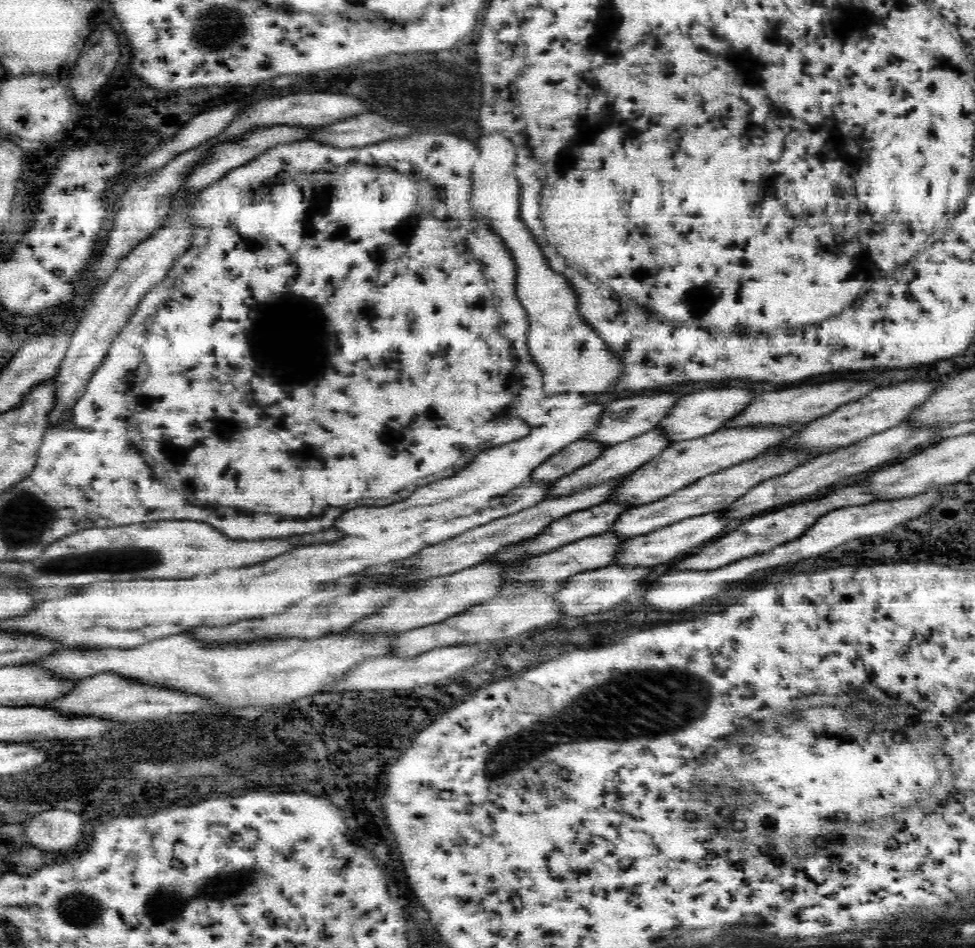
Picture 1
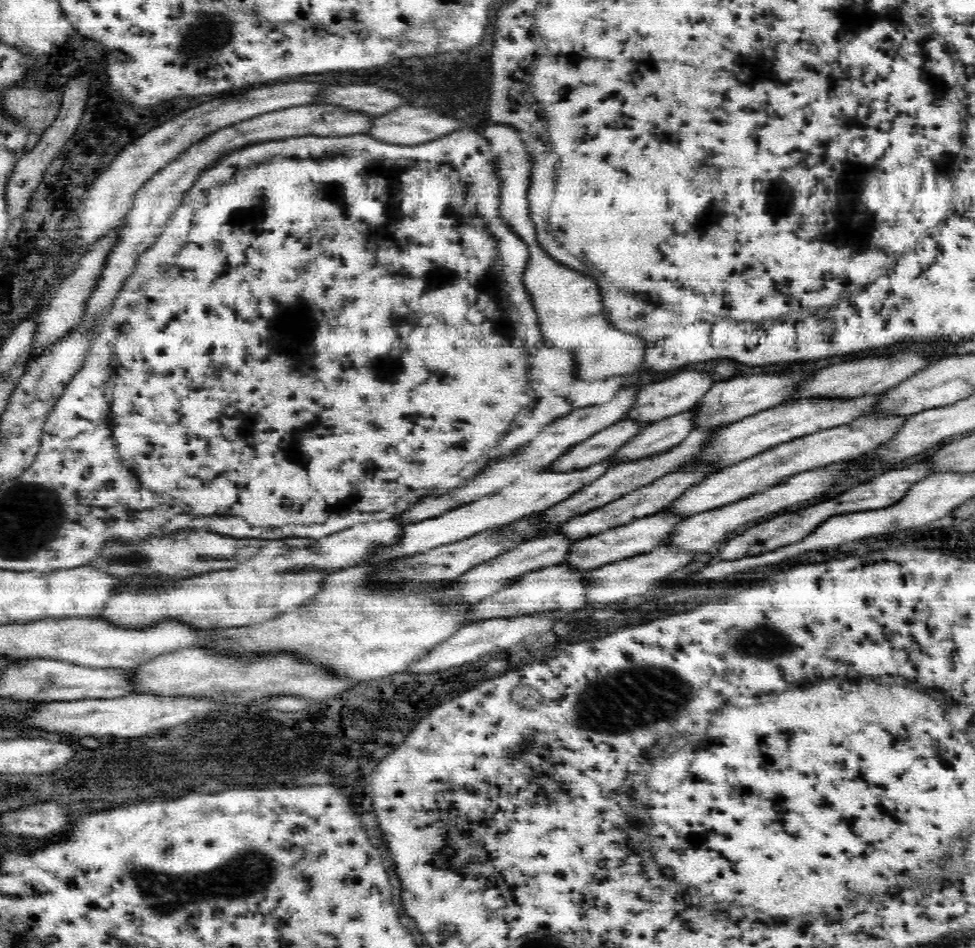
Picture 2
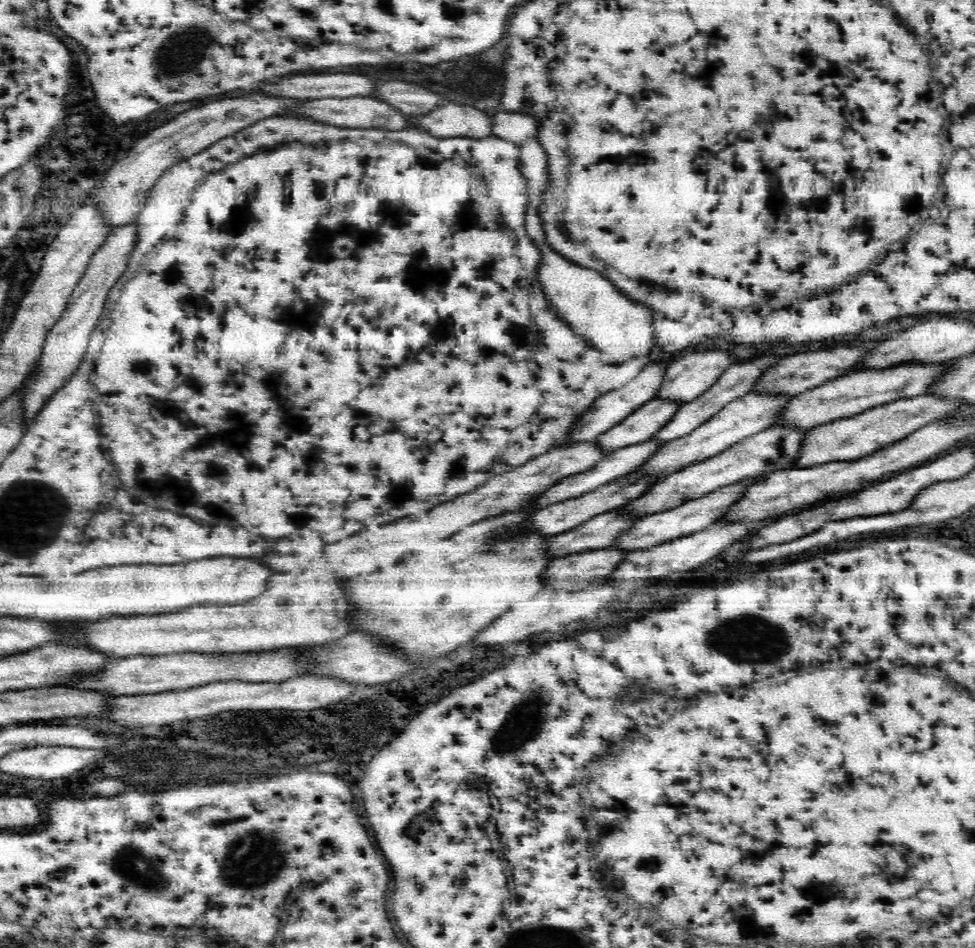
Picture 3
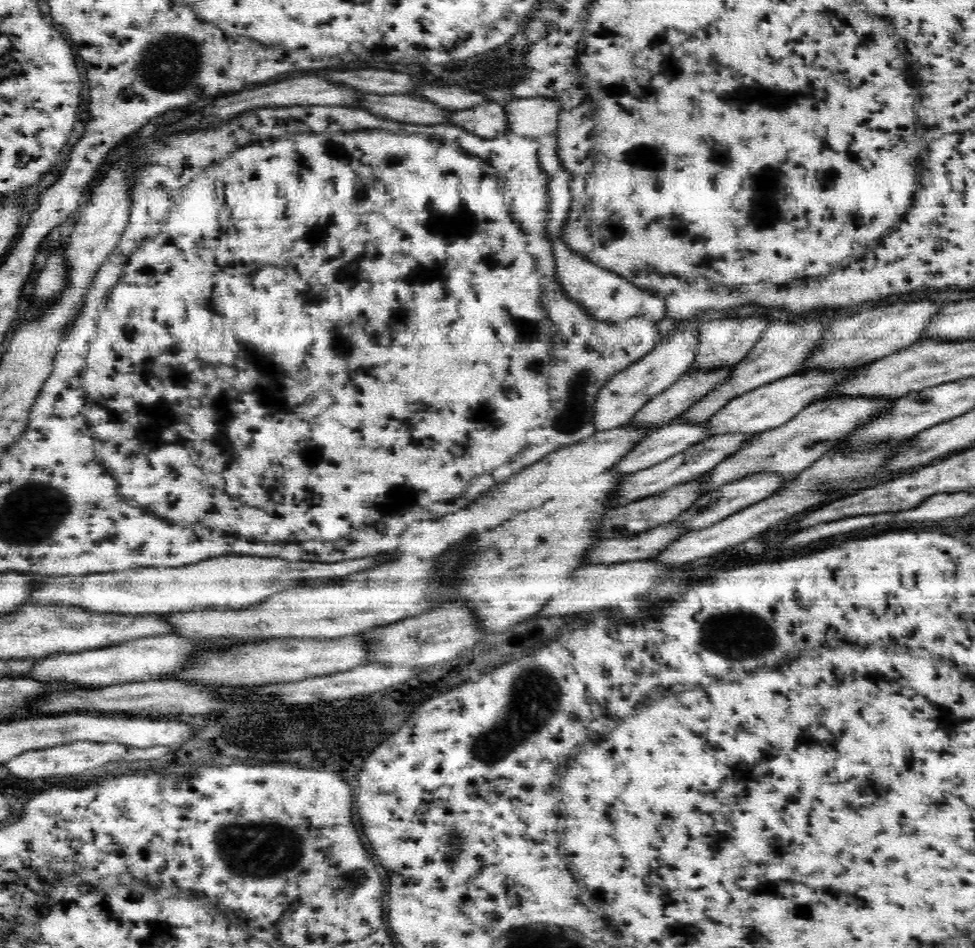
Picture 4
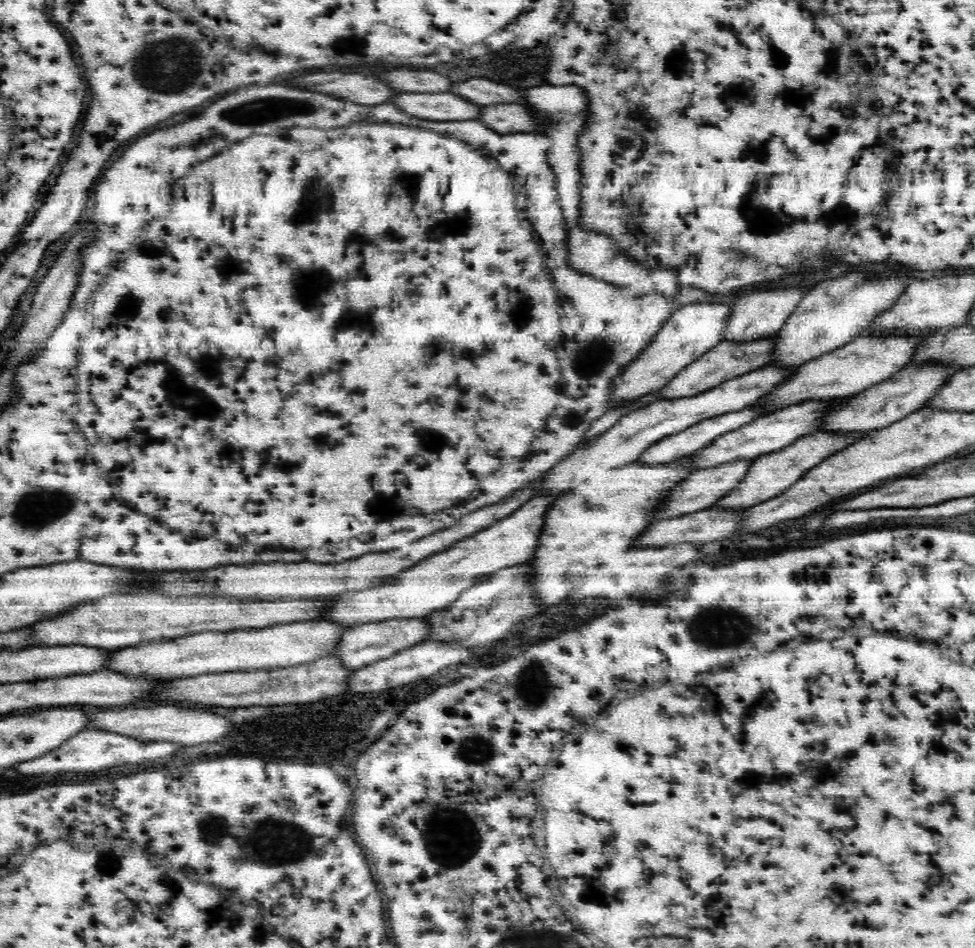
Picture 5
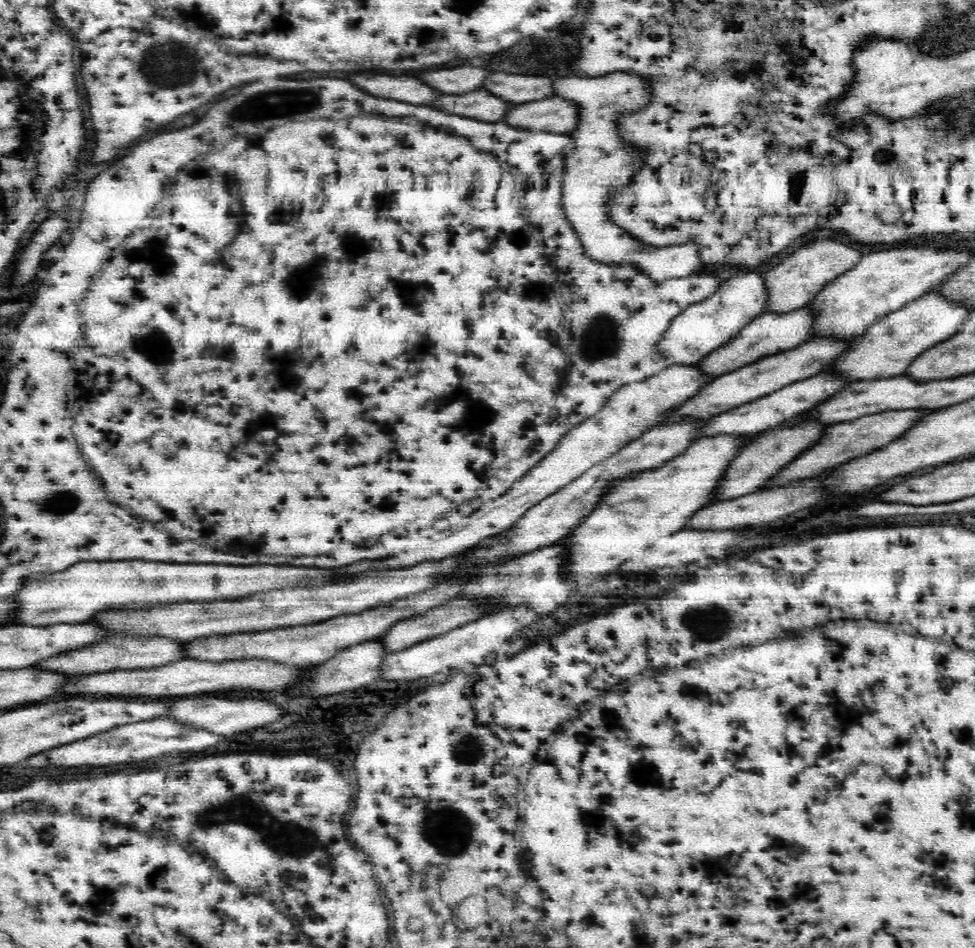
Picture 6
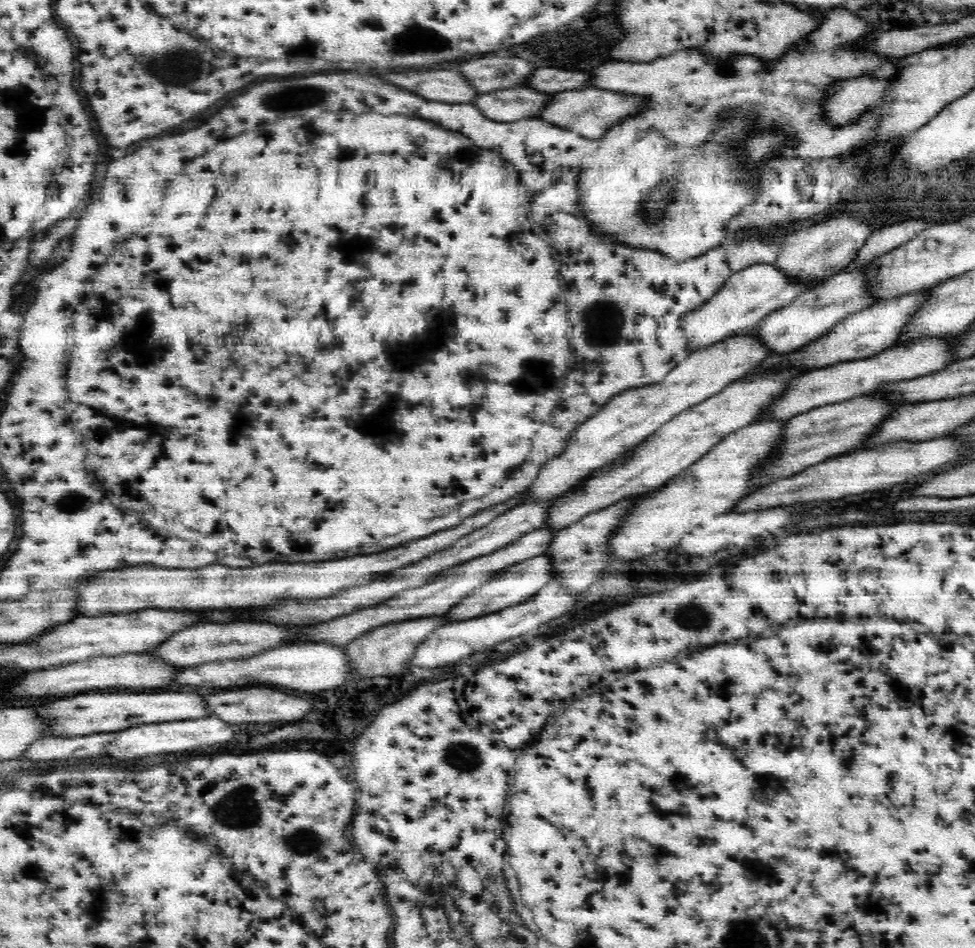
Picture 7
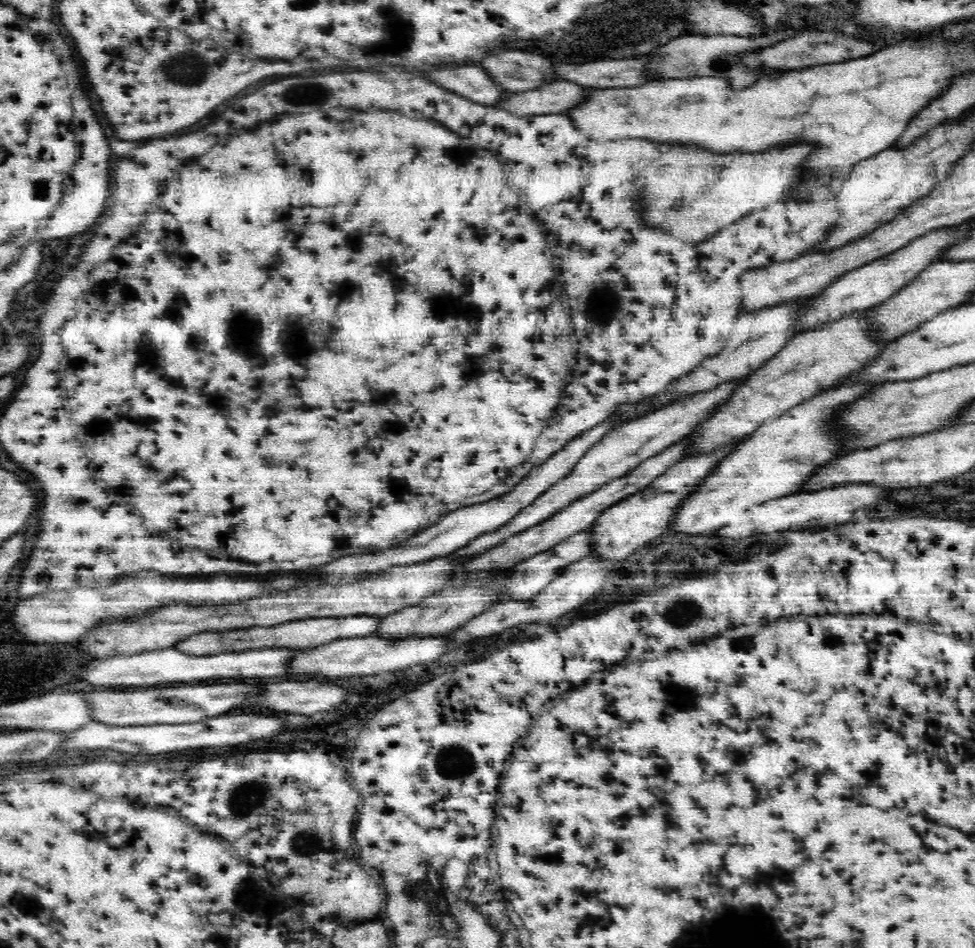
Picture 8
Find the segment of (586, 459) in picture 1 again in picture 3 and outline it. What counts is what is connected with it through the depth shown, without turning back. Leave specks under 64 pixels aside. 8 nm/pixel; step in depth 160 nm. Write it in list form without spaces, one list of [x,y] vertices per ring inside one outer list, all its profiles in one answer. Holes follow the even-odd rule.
[[[654,397],[627,416],[620,424],[600,434],[596,438],[596,443],[602,447],[604,454],[608,454],[625,446],[644,442],[664,428],[681,405],[678,401]]]

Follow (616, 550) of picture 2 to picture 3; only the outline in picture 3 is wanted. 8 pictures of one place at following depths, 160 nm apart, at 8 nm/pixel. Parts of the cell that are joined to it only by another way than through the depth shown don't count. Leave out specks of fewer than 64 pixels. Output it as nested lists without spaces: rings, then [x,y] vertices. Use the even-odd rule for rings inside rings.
[[[752,479],[738,481],[737,483],[716,489],[714,492],[701,496],[700,498],[685,502],[676,508],[646,515],[634,522],[610,547],[628,549],[628,552],[638,549],[649,549],[650,547],[661,545],[663,542],[706,530],[706,528],[712,526],[716,520],[720,520],[740,498],[744,498],[744,495],[747,494],[752,484],[754,484]]]

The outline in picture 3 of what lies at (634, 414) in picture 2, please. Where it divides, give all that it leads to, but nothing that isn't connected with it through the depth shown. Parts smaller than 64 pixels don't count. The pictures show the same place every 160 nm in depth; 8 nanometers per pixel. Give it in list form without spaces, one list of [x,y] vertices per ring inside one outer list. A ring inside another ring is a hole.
[[[699,347],[695,351],[678,358],[666,368],[664,381],[656,397],[662,397],[668,401],[678,401],[684,404],[698,398],[700,393],[705,393],[710,386],[718,382],[718,377],[728,369],[733,363],[737,363],[737,356],[728,349],[706,348],[701,350]]]

